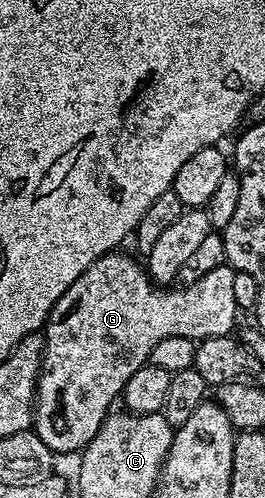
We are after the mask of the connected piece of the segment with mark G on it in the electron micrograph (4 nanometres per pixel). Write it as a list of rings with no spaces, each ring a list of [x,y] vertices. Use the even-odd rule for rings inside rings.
[[[109,253],[98,257],[58,297],[48,322],[42,328],[44,337],[44,366],[36,380],[34,400],[34,430],[53,453],[60,451],[83,452],[84,446],[92,440],[102,421],[113,410],[112,402],[121,398],[124,387],[138,373],[138,369],[149,362],[154,345],[165,337],[186,337],[193,341],[213,339],[233,334],[238,308],[234,301],[234,277],[231,267],[215,267],[210,273],[193,279],[188,287],[164,286],[152,282],[143,262],[135,263],[128,255]]]

